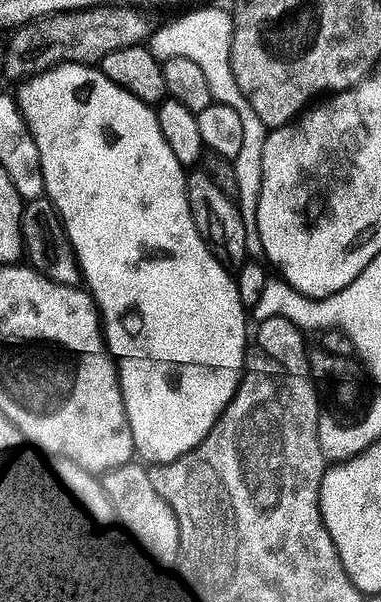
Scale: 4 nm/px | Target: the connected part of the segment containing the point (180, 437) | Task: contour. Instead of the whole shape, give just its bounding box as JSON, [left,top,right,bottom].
[17,63,249,465]

